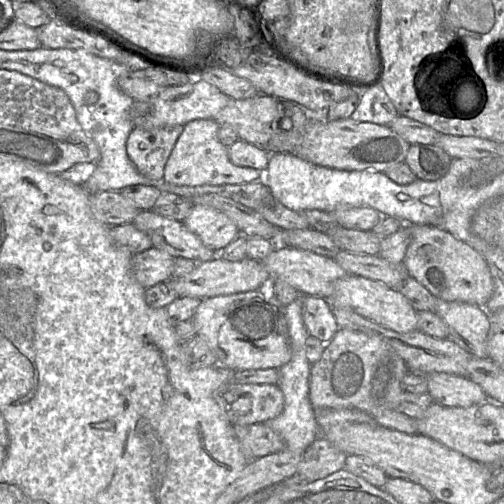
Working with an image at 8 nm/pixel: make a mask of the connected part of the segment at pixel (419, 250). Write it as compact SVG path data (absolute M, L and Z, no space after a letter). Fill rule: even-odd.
M412 226L412 241L403 261L408 275L438 299L485 307L494 290L493 279L485 259L439 226Z

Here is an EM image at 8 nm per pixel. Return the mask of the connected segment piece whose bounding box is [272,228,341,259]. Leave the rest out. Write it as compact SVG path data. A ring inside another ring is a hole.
M312 228L277 230L272 239L274 247L291 247L305 251L311 251L317 255L333 258L341 249L325 233Z

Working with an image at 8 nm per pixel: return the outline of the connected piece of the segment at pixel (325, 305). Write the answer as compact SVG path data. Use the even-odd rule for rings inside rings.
M303 296L302 316L310 336L327 344L339 331L329 300L319 296Z

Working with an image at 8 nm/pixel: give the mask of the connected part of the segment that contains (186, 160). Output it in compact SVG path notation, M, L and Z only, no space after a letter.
M214 119L194 120L184 125L183 132L166 162L163 180L176 186L239 185L263 180L264 172L249 167L236 166L230 161L228 147L223 145L218 139L218 129L219 124Z

